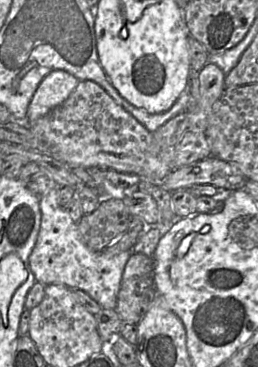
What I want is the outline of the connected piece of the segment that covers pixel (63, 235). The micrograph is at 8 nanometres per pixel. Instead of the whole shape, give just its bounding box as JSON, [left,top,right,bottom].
[29,186,162,309]

